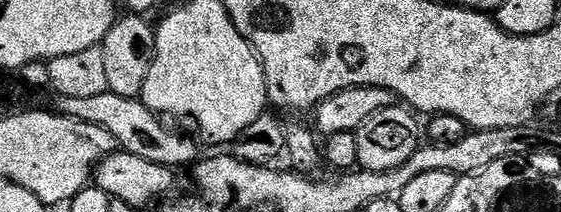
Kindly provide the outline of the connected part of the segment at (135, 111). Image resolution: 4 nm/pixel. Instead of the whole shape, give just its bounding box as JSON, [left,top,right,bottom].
[55,90,198,168]

